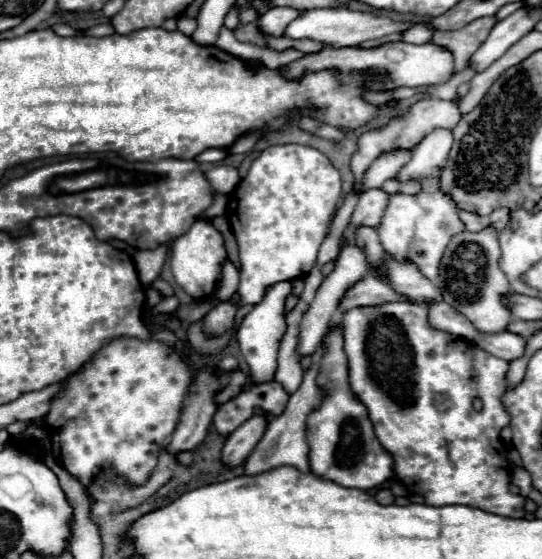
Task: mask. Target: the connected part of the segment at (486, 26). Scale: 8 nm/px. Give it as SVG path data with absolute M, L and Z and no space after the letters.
M485 16L485 18L473 20L471 24L459 28L459 30L433 30L431 42L449 50L455 60L455 70L461 72L461 70L469 68L471 56L487 40L487 36L495 24L497 24L495 16Z

